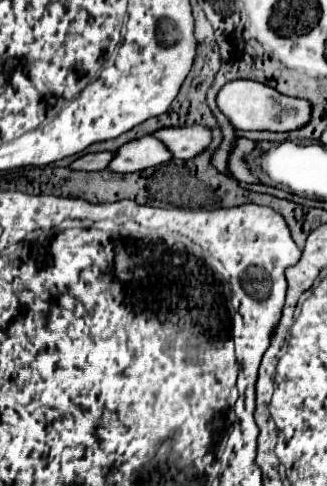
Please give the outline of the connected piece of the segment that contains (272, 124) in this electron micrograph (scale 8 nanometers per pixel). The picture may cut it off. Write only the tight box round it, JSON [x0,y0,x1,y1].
[217,80,311,132]

